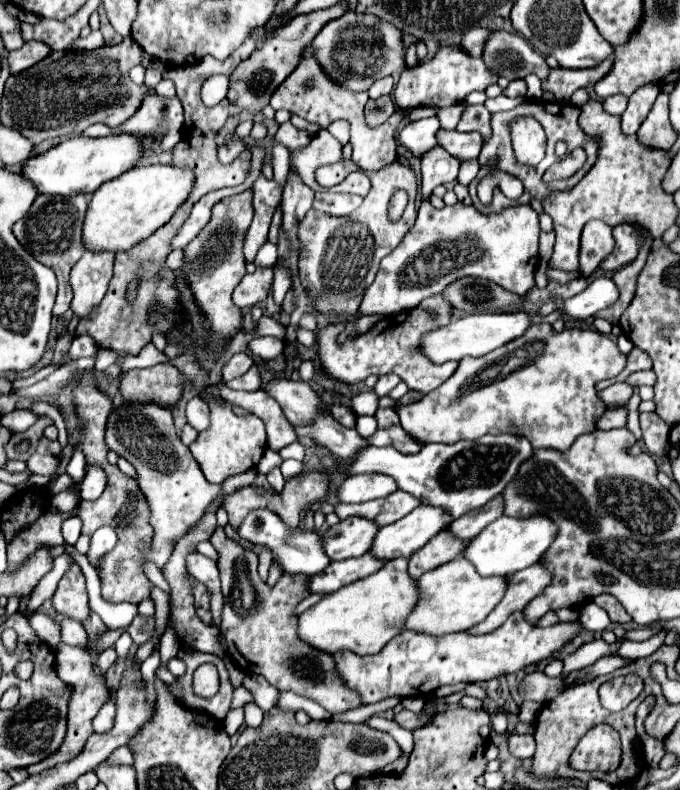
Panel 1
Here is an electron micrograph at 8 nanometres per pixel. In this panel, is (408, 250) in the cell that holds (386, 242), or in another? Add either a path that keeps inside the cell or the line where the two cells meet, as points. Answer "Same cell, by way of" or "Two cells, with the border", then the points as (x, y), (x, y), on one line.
Two cells, with the border (357, 312), (366, 290), (375, 280), (381, 261), (400, 245), (404, 236), (413, 228), (417, 218), (418, 203)

